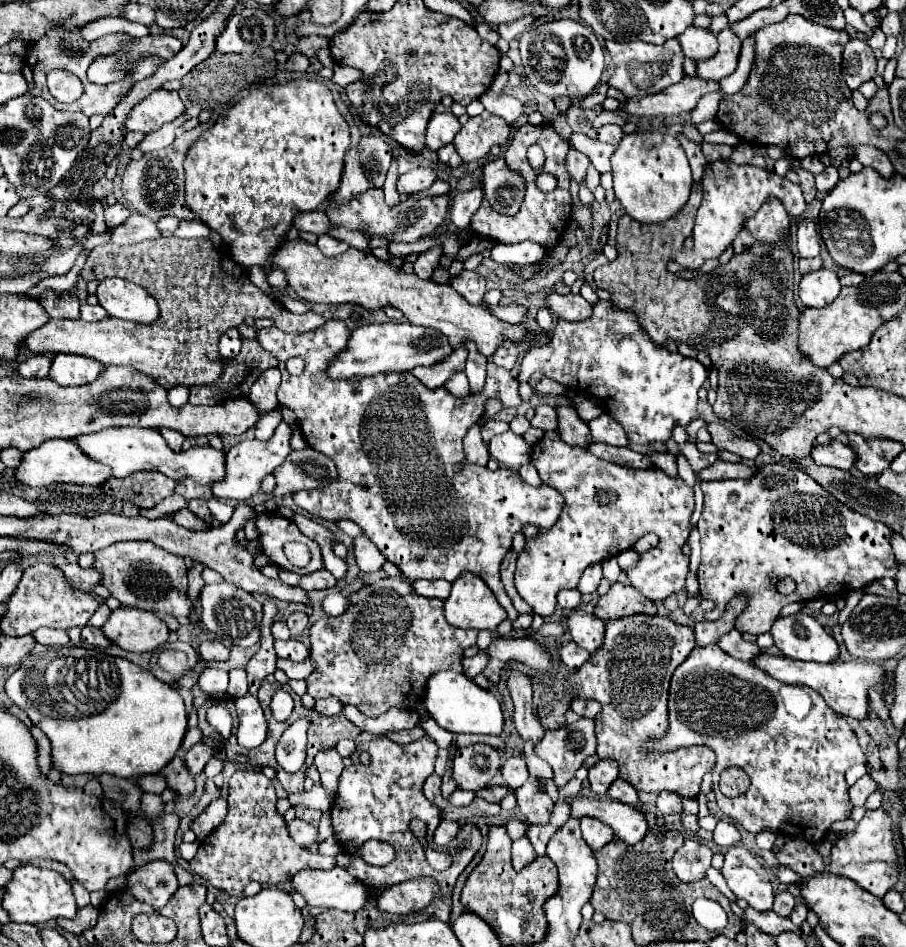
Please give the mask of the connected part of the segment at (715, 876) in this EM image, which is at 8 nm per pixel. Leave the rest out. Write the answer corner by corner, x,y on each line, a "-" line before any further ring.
709,869
707,871
707,879
723,893
723,895
727,895
727,897
731,897
733,899
733,893
729,893
729,887
727,887
727,883
725,883
725,879
723,879
723,875
721,875
721,871
717,871
717,869

